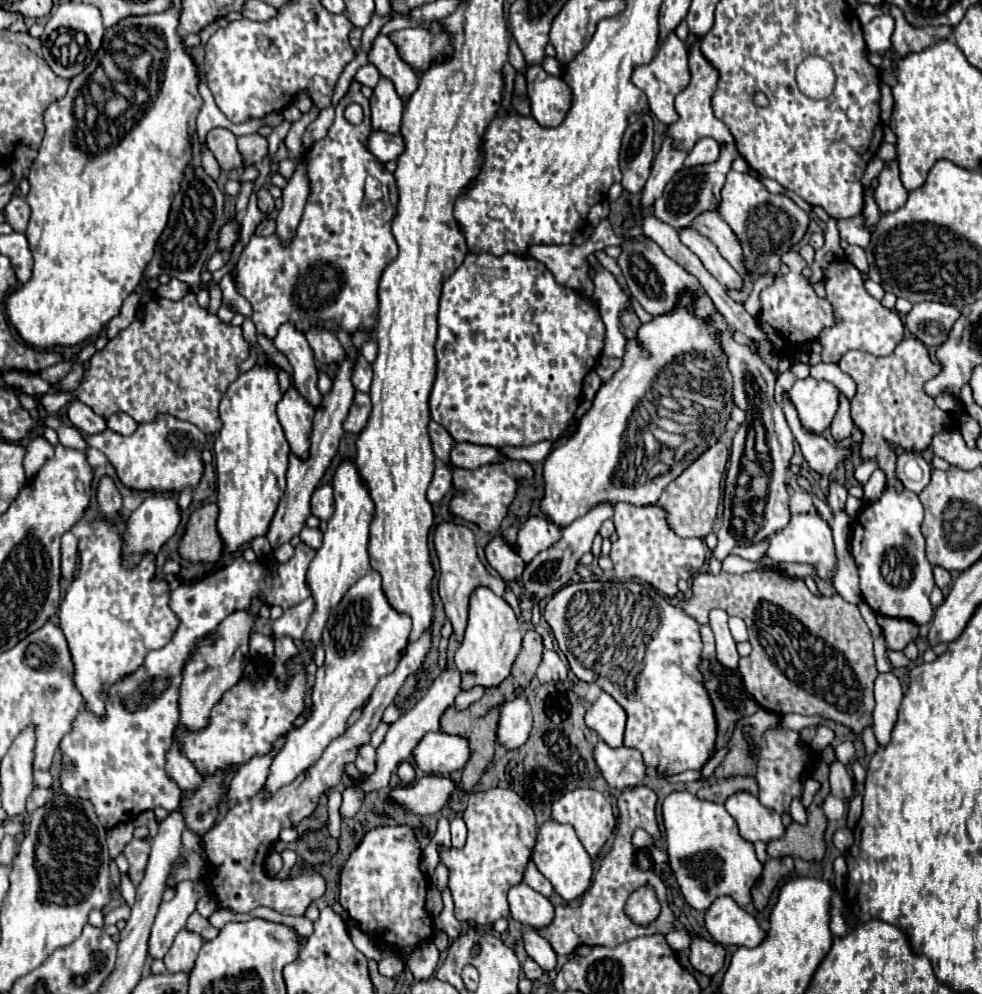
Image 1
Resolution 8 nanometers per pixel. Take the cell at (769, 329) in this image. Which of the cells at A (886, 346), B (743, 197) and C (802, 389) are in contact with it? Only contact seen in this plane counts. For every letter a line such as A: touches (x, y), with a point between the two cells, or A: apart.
A: touches (834, 315)
B: touches (784, 254)
C: apart

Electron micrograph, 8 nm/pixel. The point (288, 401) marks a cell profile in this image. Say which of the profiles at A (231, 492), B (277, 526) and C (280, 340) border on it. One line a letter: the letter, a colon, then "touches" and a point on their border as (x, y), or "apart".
A: touches (281, 424)
B: touches (308, 440)
C: touches (302, 394)

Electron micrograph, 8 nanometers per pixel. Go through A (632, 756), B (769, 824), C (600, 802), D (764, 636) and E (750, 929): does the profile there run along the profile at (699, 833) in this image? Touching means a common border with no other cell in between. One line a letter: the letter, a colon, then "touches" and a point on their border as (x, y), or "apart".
A: apart
B: touches (737, 826)
C: apart
D: apart
E: touches (724, 896)

